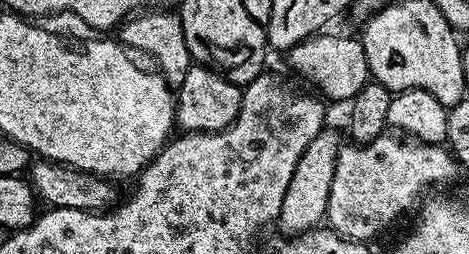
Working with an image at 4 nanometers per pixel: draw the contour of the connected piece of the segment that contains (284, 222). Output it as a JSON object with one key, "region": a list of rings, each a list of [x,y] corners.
{"region":[[[331,128],[320,131],[314,140],[310,140],[310,148],[302,152],[302,160],[298,160],[298,168],[294,168],[294,176],[290,176],[290,188],[286,188],[286,200],[282,200],[278,226],[288,236],[303,234],[306,230],[317,229],[325,221],[330,200],[330,184],[334,184],[334,168],[338,164],[342,139]]]}

